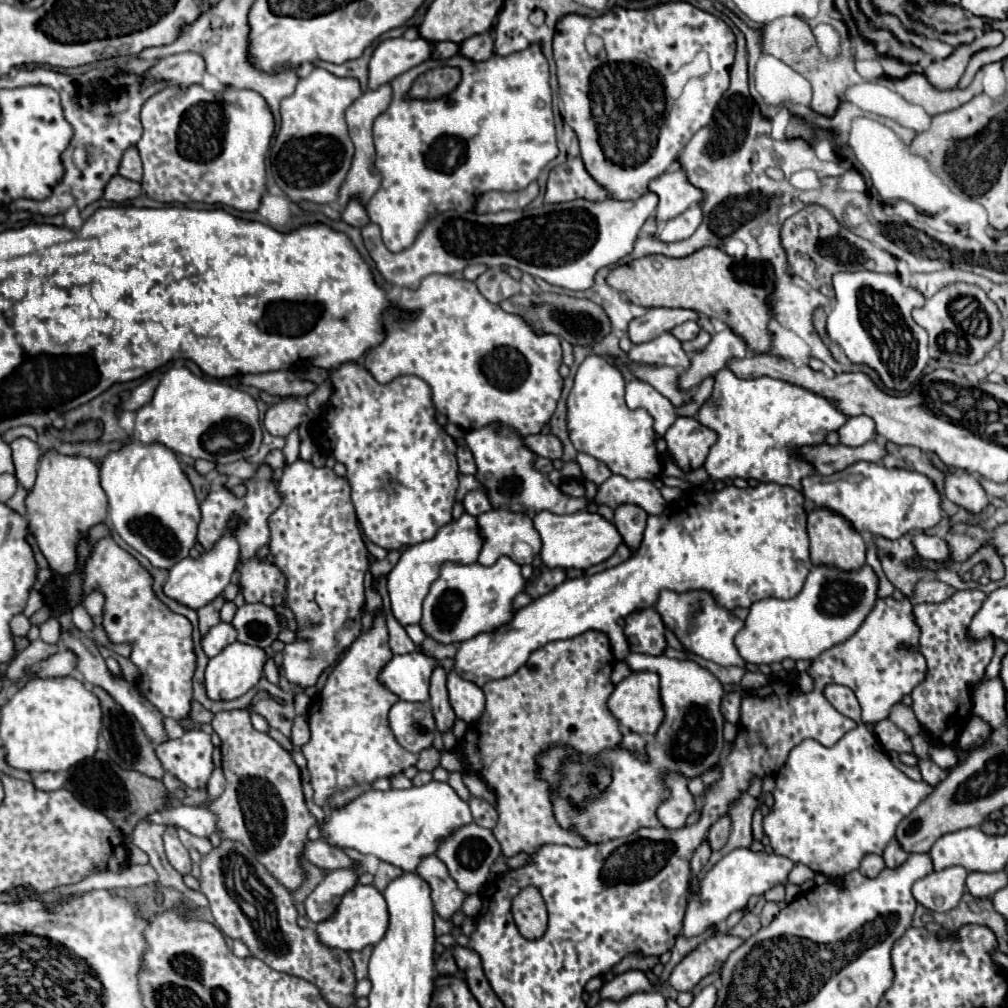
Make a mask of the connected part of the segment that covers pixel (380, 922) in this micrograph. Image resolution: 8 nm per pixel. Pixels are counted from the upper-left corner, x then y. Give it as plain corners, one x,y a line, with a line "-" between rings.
357,884
349,892
343,894
341,902
337,904
335,912
317,924
315,932
323,946
337,948
337,950
363,950
365,946
377,944
387,930
387,904
383,894
375,886

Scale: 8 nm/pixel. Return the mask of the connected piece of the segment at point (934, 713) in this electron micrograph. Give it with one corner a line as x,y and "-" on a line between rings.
957,590
949,600
941,604
917,604
913,606
913,616
917,626
921,628
919,652
927,660
927,674
921,684
917,684
911,692
913,710
921,726
931,734
931,738
939,744
953,746
963,730
967,718
973,712
971,702
971,682
979,682
983,678
985,666
993,658
993,642
985,638
983,642
969,642
967,626
971,624
975,612
981,608
987,598
981,590

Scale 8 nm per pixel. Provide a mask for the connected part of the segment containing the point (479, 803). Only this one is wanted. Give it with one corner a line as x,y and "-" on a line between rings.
471,796
469,806
471,806
471,814
473,814
473,822
475,824
479,824
483,828
493,828
495,826
495,822
497,822
497,810
491,804
487,804
487,802

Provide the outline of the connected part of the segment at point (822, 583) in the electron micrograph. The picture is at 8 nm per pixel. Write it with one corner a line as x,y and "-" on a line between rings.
813,566
803,590
791,598
791,600
775,600
775,598
767,598
767,600
759,600
749,608
749,616
745,620
745,628
735,636
735,646
739,656
747,662
747,664
773,664
773,662
781,662
785,658
791,660
815,660
823,650
847,640
865,620
865,616
871,612
871,608
877,602
877,576
873,574
873,570
869,566
863,566
863,570
855,570
855,572
841,572
829,566

